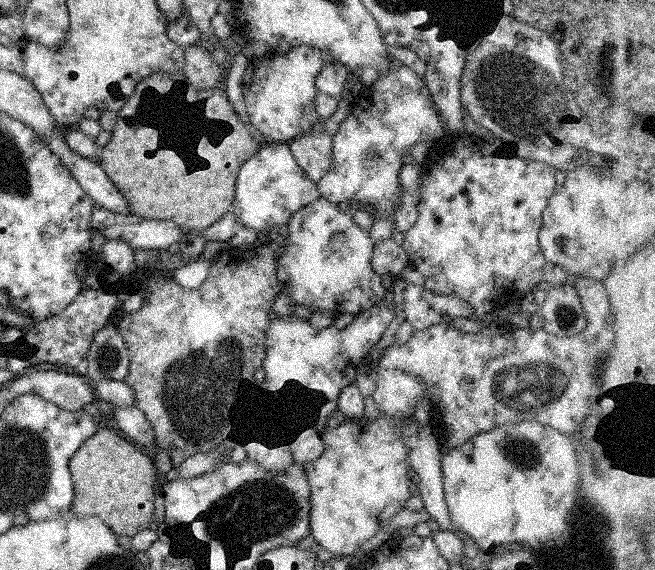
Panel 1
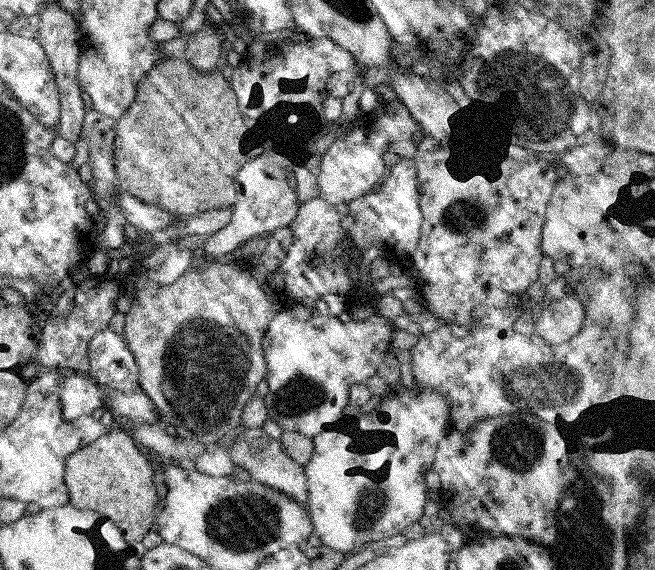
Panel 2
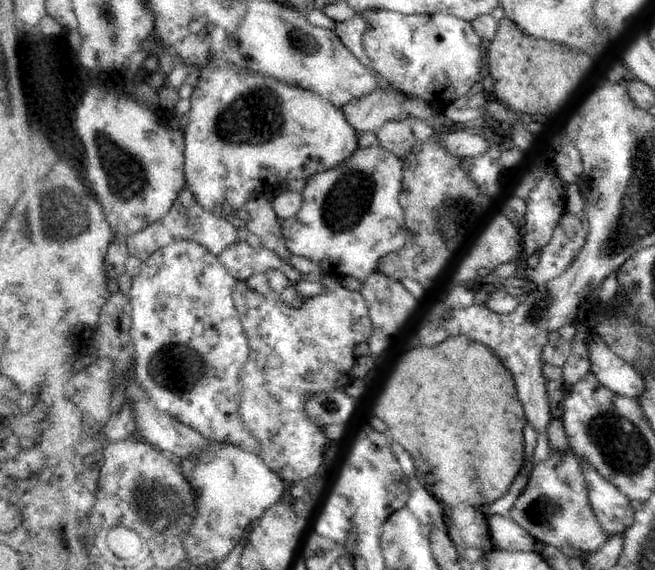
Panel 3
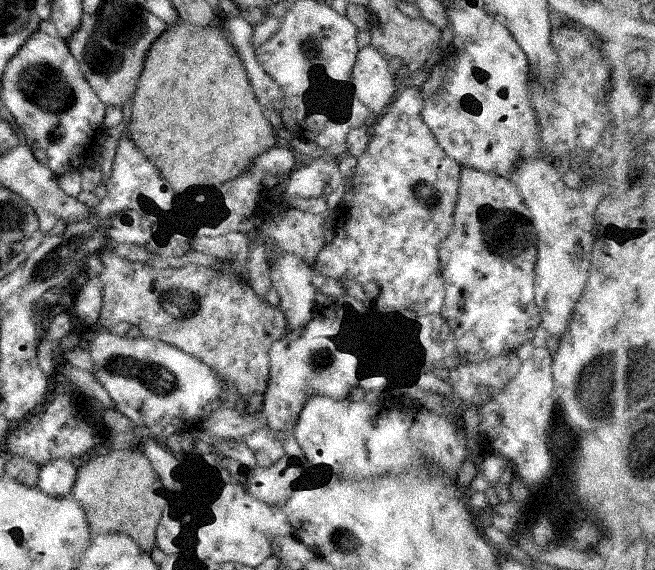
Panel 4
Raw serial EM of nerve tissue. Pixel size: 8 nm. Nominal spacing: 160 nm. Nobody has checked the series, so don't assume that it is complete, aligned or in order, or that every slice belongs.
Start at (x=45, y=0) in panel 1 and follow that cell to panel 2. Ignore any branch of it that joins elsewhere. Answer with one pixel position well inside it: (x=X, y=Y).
(x=59, y=36)

